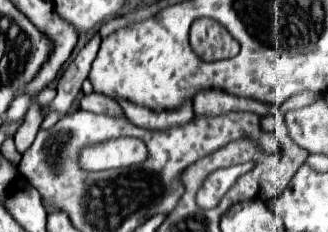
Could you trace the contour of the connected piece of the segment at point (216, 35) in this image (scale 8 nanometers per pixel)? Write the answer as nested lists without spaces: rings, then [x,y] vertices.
[[[200,18],[191,25],[190,45],[202,60],[208,62],[232,58],[240,50],[240,44],[228,30],[210,18]]]

